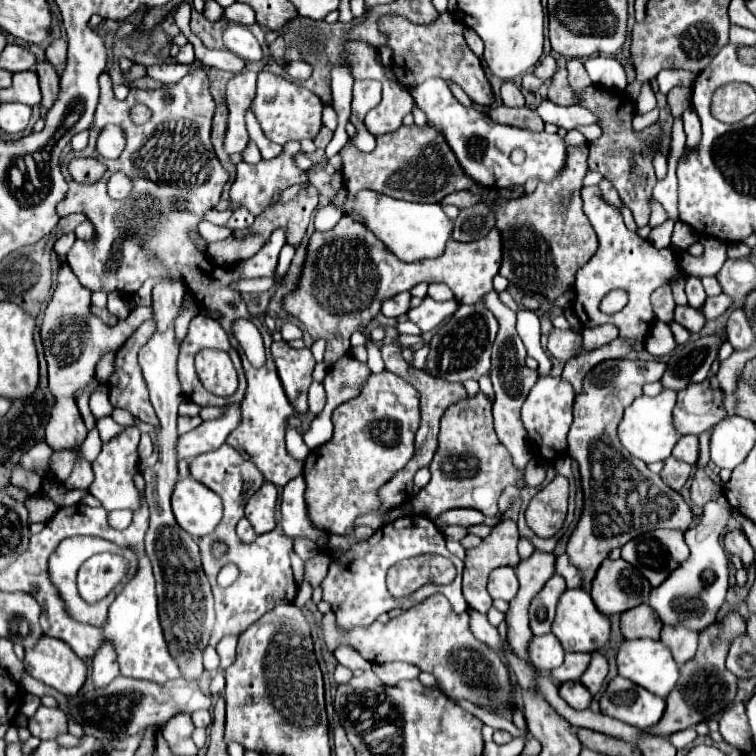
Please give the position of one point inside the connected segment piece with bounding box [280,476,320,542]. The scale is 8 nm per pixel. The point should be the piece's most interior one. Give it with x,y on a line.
294,522

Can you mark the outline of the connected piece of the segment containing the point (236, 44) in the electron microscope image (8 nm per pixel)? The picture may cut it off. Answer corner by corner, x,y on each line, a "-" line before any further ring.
230,26
230,28
224,32
222,40
224,40
224,46
226,46
232,54
240,56
242,60
252,60
252,62
256,62
256,60
262,58
262,48
260,48
258,40
250,34
250,30
248,30
246,26

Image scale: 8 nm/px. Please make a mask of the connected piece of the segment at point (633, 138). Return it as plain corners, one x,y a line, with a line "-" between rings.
564,66
558,68
558,72
554,74
554,78
548,84
548,100
552,100
554,104
560,104
560,106
572,106
572,104
586,106
598,118
596,124
602,128
602,136
598,140
590,142
590,146
588,146
588,150
590,150
588,166
590,166
590,170
600,172
606,180
610,180
614,184
620,198
632,210
636,224
646,226
650,212
652,212
652,208
650,208
652,188
656,184
652,160
654,160
654,154
660,152
662,126
656,122
640,132
634,130
632,120
636,116
636,108
634,108
634,102
624,92
616,92
606,86
590,86
590,88
584,88
580,94
576,94
568,82
568,70

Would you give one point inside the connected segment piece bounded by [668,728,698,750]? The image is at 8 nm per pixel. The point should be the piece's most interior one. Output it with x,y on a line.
680,739

